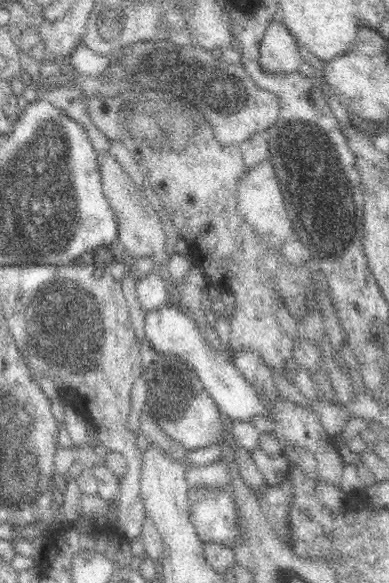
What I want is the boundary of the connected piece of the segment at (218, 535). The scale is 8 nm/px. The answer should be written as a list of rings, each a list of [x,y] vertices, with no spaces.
[[[223,488],[190,490],[188,504],[191,525],[203,544],[221,542],[233,545],[236,539],[236,510],[228,492]]]

